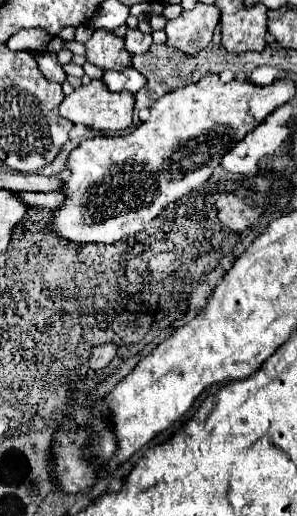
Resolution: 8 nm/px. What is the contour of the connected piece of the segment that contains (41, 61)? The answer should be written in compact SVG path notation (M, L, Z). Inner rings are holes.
M33 51L33 55L35 55L35 61L37 61L41 73L43 73L47 79L57 81L57 83L63 83L63 81L65 81L67 75L65 75L65 71L61 69L55 53L41 53L41 55L39 55L37 51Z

